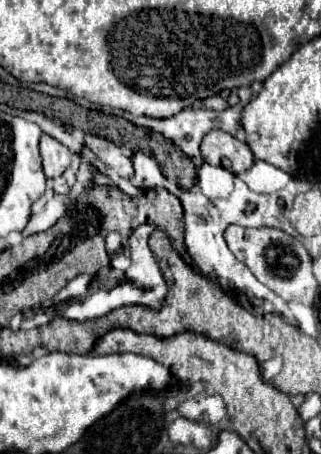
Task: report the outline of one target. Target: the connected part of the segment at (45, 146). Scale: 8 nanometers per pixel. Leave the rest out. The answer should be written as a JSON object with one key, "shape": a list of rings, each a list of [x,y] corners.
{"shape":[[[42,135],[40,155],[42,155],[42,163],[44,163],[44,175],[48,179],[62,175],[66,171],[66,167],[70,165],[70,157],[72,157],[70,149],[64,147],[62,143],[58,143],[56,139],[52,139],[50,135]]]}

